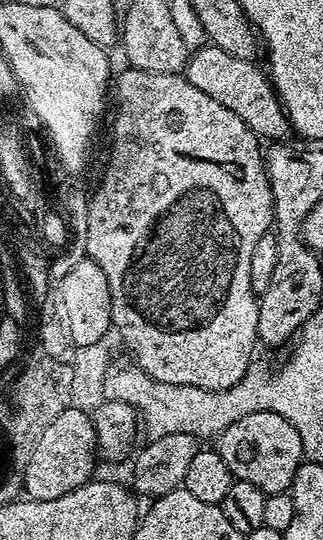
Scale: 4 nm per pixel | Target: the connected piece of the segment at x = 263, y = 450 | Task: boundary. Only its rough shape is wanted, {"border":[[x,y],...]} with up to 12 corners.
{"border":[[269,410],[218,436],[233,479],[291,491],[305,461],[294,424]]}

